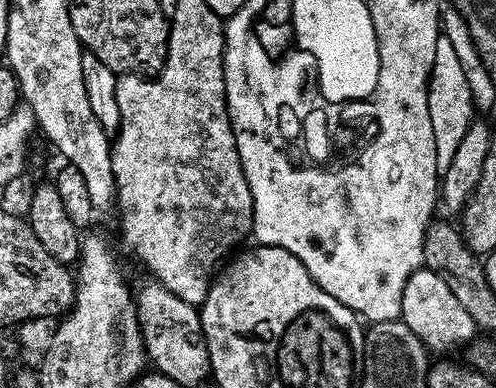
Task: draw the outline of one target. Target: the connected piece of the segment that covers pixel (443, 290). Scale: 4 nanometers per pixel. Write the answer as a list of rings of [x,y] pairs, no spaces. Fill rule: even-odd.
[[[426,268],[415,269],[410,277],[406,279],[406,285],[402,291],[402,303],[400,304],[400,317],[414,331],[425,349],[436,355],[444,355],[447,349],[456,349],[467,346],[468,342],[477,336],[476,325],[470,319],[466,307],[454,299],[450,287],[434,275],[434,271]]]

